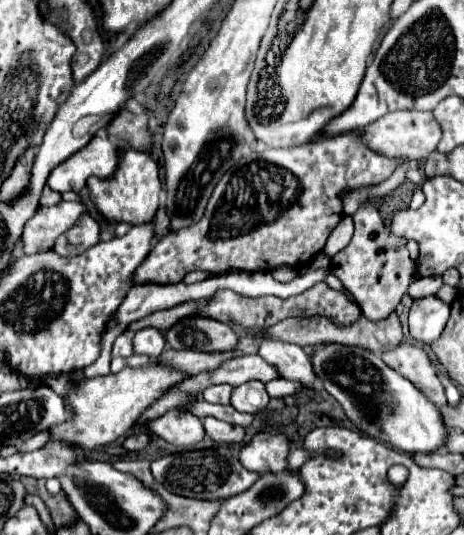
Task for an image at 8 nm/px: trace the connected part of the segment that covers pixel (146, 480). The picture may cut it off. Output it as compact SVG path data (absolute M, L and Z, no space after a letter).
M121 460L121 462L113 462L113 466L121 472L129 472L133 474L137 480L141 480L143 486L155 490L155 480L151 476L151 470L149 470L149 462L147 460Z

